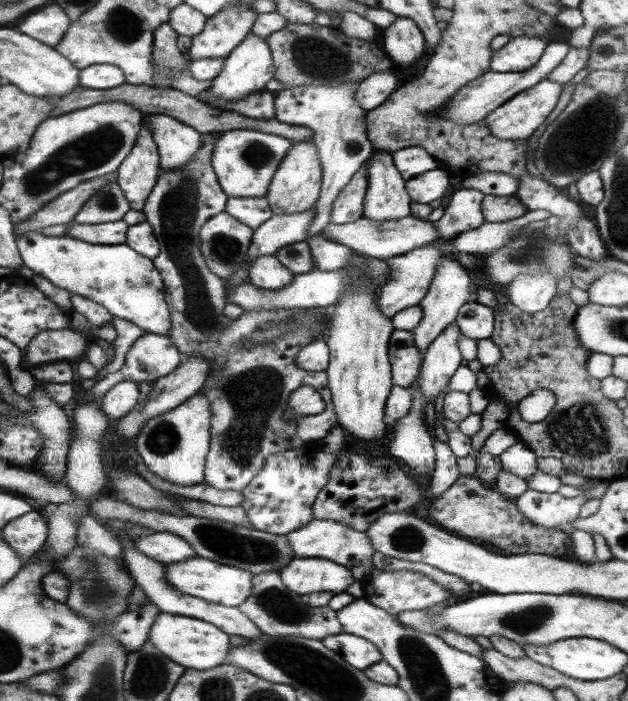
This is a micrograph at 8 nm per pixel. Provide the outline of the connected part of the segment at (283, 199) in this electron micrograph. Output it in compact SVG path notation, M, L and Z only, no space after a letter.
M300 141L293 143L287 151L286 157L270 181L265 197L268 199L268 204L274 215L284 215L284 212L303 213L315 208L321 191L321 184L322 166L317 147L313 141Z

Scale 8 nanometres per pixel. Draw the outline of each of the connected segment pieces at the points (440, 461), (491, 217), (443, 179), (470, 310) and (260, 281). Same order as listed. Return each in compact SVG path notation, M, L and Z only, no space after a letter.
M434 438L434 446L436 464L434 472L432 472L432 476L430 477L430 485L428 486L428 492L430 492L428 496L432 502L437 500L441 495L444 495L444 492L447 492L448 488L460 476L458 458L450 449L448 443Z
M484 195L482 214L485 222L506 222L524 216L529 210L515 195L494 196Z
M432 169L405 181L405 184L412 202L430 204L442 198L450 188L450 174L447 170Z
M471 299L460 307L455 322L460 327L461 334L472 340L490 339L496 322L494 311Z
M266 255L256 258L248 268L249 282L258 290L275 292L288 286L294 278L293 272L278 262L275 255Z

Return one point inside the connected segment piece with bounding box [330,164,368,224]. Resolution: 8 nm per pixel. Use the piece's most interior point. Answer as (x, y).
(348, 207)

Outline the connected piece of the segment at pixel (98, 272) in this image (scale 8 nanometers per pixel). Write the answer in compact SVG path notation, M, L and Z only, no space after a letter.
M40 231L18 235L17 247L24 265L39 277L106 307L112 316L129 320L145 330L169 336L172 329L169 308L165 302L164 282L152 259L132 250L126 243L90 244L66 235L46 236Z

